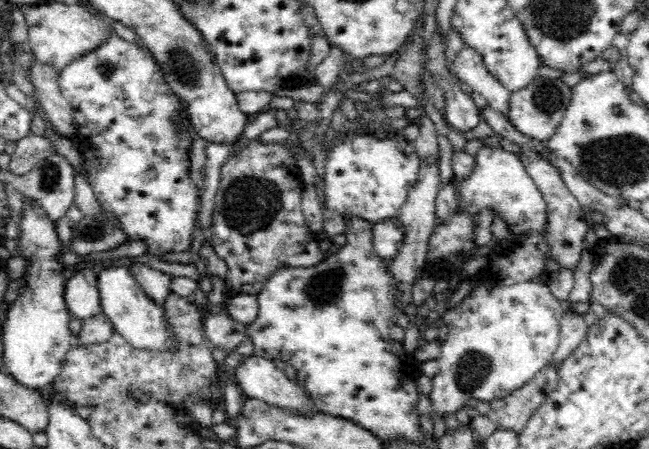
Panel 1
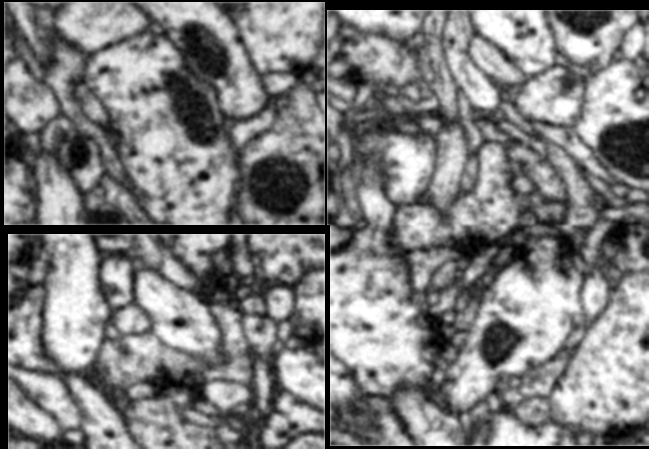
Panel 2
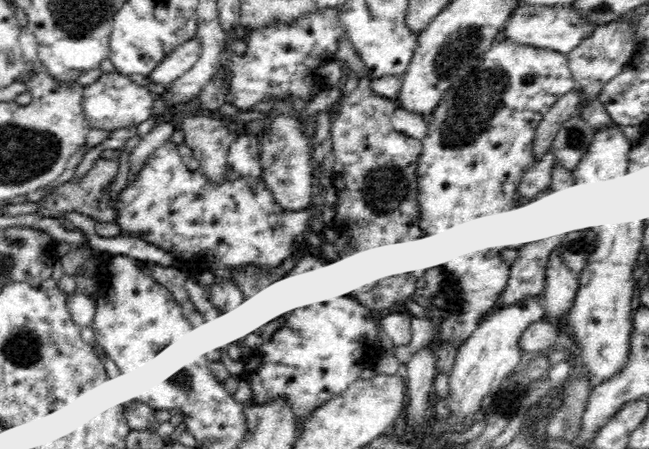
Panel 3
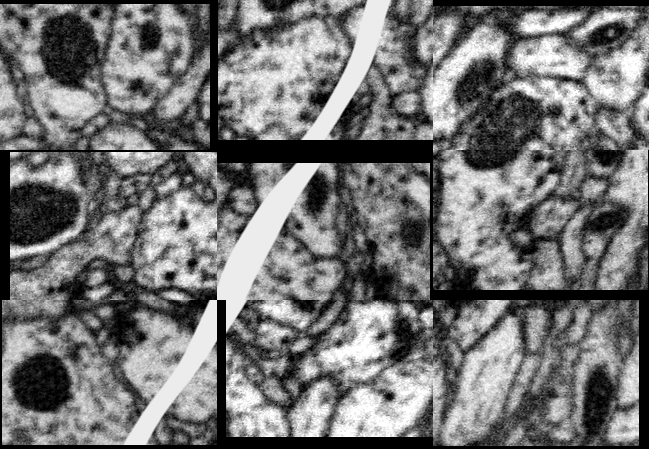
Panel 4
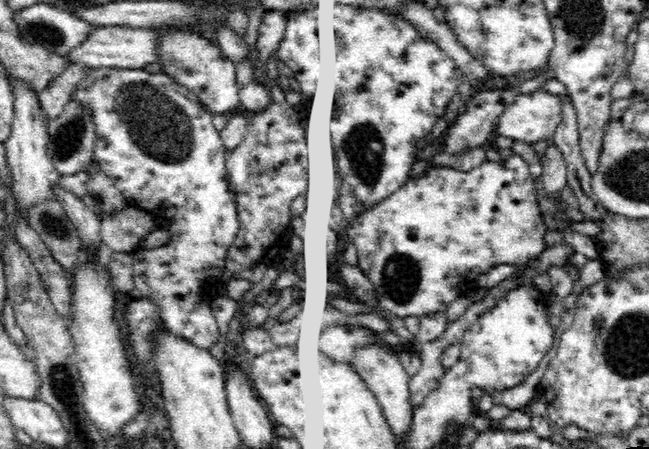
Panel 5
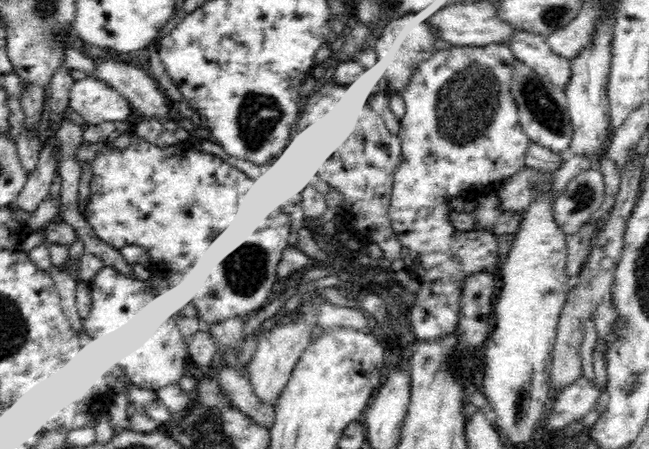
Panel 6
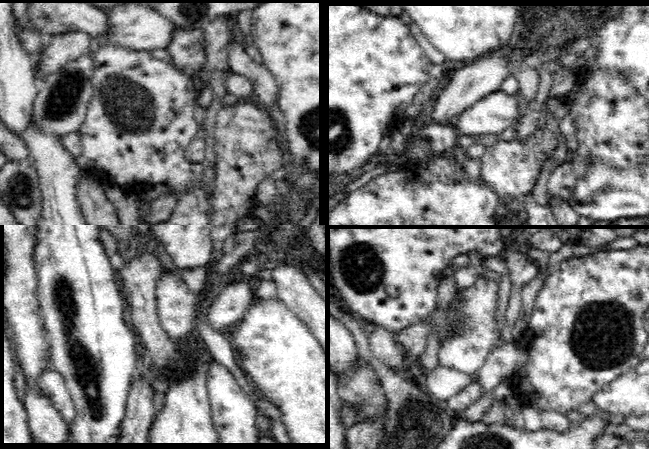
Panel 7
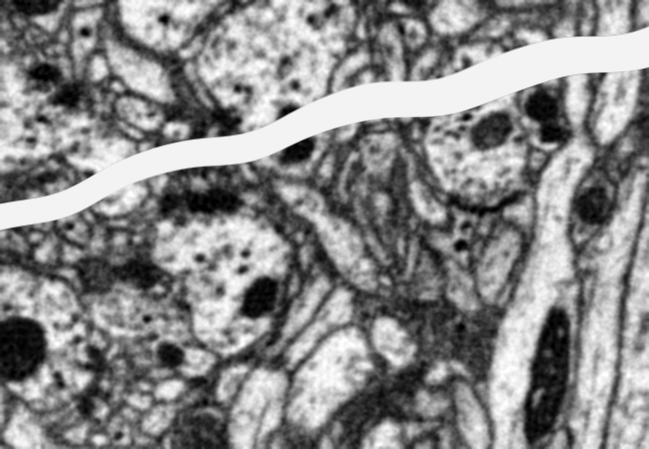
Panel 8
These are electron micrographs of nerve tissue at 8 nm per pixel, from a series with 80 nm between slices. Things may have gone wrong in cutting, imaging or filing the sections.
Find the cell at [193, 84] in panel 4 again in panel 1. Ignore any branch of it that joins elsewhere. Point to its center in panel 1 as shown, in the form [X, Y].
[470, 68]

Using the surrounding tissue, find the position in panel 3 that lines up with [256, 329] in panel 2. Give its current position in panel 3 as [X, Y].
[428, 356]

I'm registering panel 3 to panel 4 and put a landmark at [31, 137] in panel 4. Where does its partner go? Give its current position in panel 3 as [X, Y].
[30, 83]

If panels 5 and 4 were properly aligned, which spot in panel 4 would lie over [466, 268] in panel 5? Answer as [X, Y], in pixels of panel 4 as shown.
[210, 291]

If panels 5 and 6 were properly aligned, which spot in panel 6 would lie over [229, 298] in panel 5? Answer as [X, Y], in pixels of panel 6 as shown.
[402, 283]

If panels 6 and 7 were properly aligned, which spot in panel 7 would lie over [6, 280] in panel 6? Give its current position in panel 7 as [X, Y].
[587, 290]

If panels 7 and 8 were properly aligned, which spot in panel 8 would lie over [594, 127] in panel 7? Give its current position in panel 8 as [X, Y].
[28, 124]

